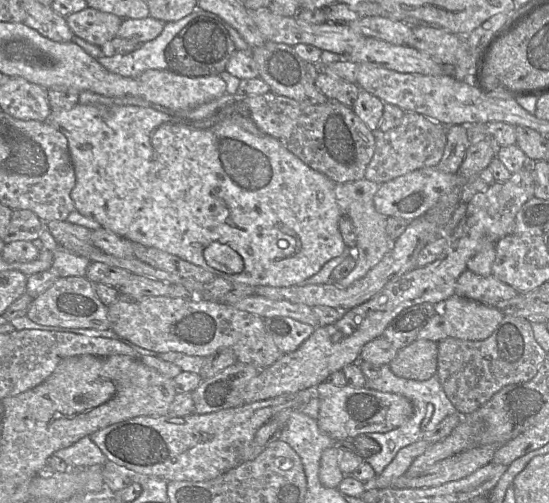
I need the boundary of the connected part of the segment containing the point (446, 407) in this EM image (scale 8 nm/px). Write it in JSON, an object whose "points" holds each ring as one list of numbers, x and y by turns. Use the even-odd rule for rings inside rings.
{"points":[[384,364,381,366,380,376,375,380,368,381,365,387,380,392,402,395,410,400,414,409,411,418,400,427,386,433,374,432,366,434,381,447,379,453,364,460,373,467,377,475,380,475,392,462,400,449,423,440,427,432,431,432,435,429,435,427,449,415,458,412,444,392,437,374,426,381,410,380,396,376,391,371,389,364]]}

